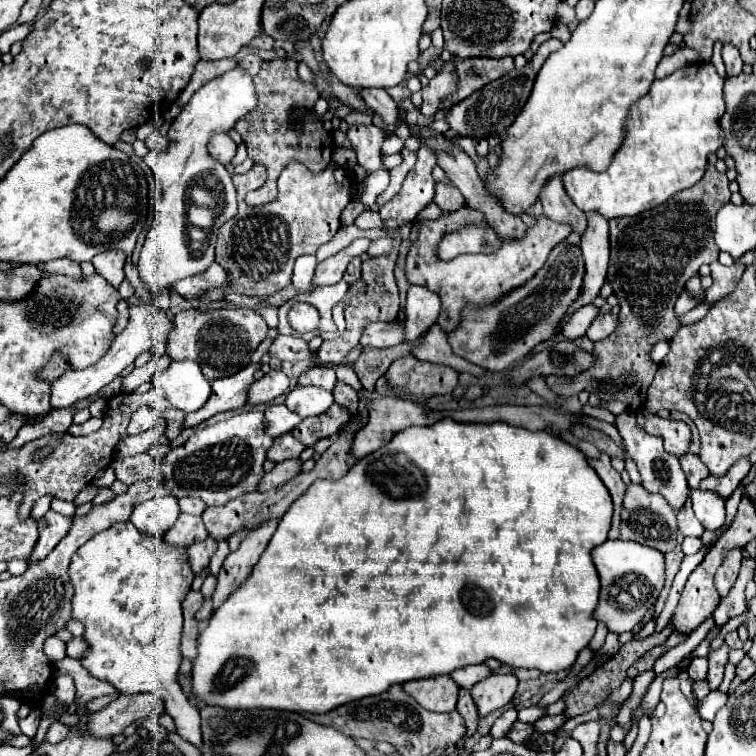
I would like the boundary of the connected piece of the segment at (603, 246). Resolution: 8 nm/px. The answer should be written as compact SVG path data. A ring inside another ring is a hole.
M594 212L588 214L588 230L582 236L580 250L582 250L584 266L586 266L586 274L584 274L584 282L582 282L582 298L578 298L578 302L574 302L574 306L570 308L570 314L566 316L566 322L578 308L590 304L600 294L600 288L606 282L608 258L610 258L608 220L606 218L602 218L600 214L594 214Z

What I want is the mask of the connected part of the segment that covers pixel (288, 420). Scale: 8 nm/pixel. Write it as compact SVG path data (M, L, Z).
M274 404L266 408L264 418L266 418L266 434L272 434L272 438L278 438L290 432L302 420L298 418L298 414L288 410L284 404Z

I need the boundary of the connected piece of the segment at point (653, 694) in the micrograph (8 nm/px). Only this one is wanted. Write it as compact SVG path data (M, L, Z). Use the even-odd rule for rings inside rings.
M672 668L661 675L658 675L650 684L649 689L643 698L641 705L647 715L651 715L657 704L660 702L660 694L662 691L663 680L667 677L677 677L678 672L676 668Z

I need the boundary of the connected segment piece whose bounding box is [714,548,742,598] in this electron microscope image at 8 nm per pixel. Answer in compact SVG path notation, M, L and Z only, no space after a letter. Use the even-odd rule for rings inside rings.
M734 548L734 550L728 550L726 552L726 558L724 558L722 566L718 568L718 572L714 576L716 590L720 592L722 598L730 592L732 584L736 582L738 570L740 570L740 562L742 562L742 548Z

